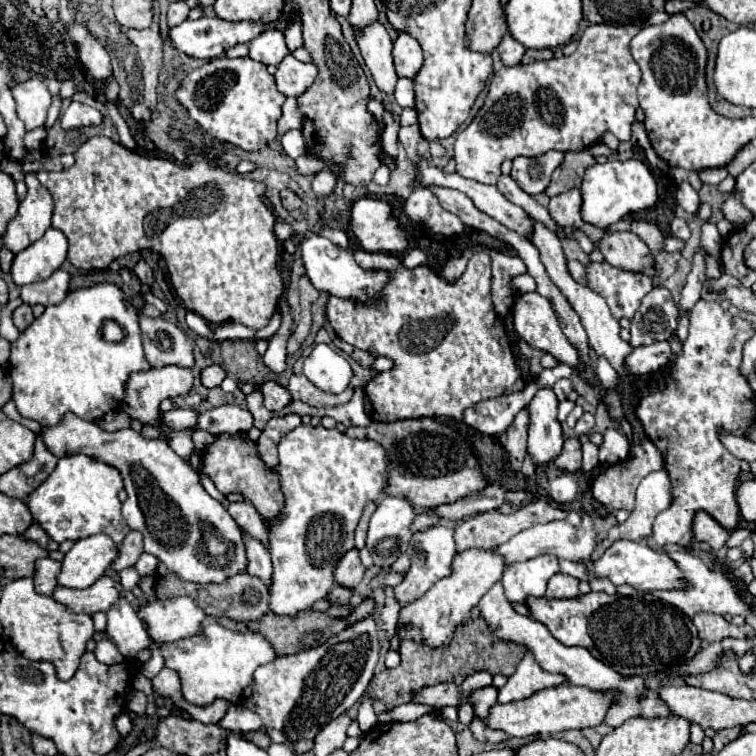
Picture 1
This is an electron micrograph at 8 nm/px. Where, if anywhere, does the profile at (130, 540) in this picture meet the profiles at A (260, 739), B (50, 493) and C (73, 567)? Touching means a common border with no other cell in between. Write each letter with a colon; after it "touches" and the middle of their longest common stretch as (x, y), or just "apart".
A: apart
B: touches (124, 537)
C: touches (116, 555)

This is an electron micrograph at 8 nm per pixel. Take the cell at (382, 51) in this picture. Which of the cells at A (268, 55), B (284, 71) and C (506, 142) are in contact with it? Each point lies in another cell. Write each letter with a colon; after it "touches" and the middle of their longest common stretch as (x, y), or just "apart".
A: apart
B: apart
C: apart

